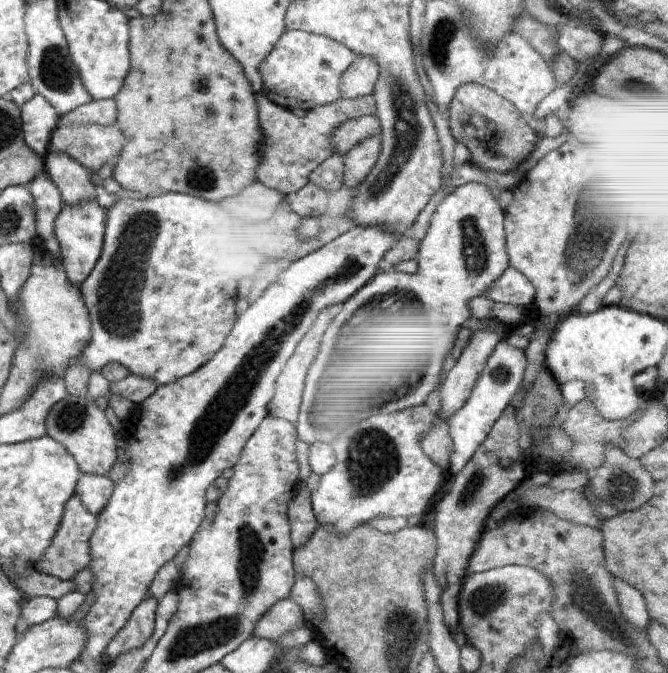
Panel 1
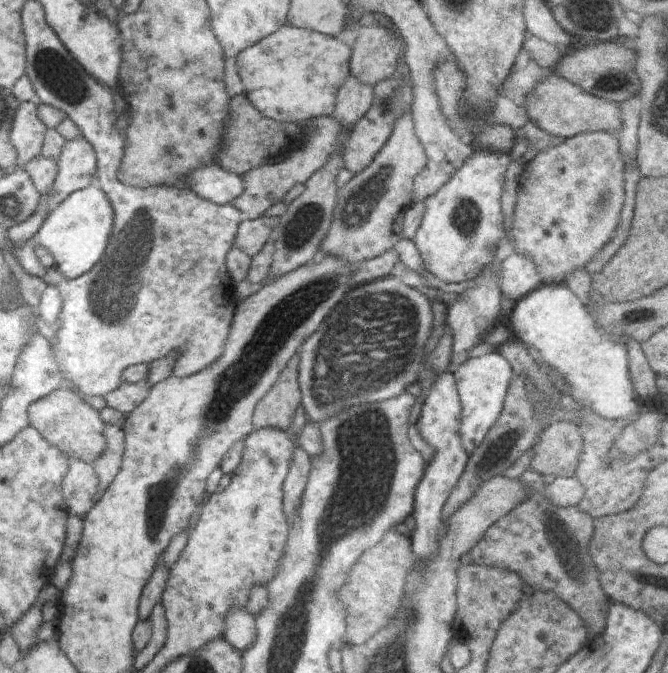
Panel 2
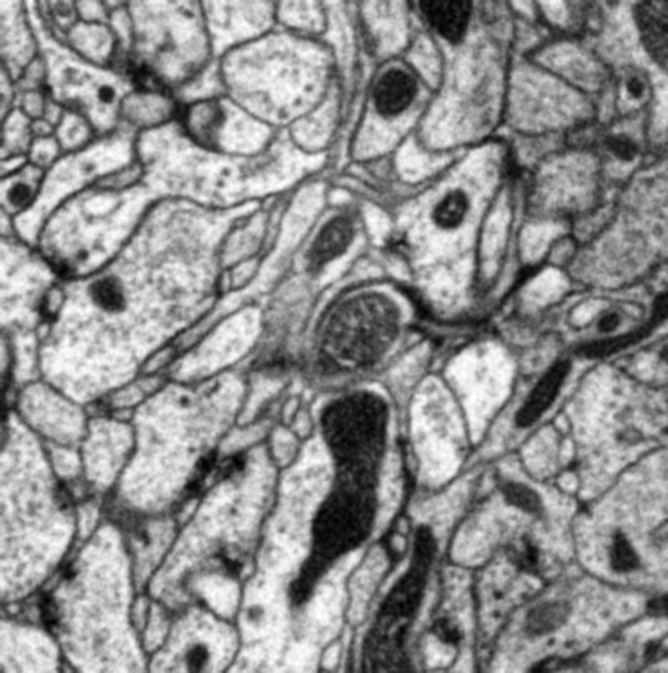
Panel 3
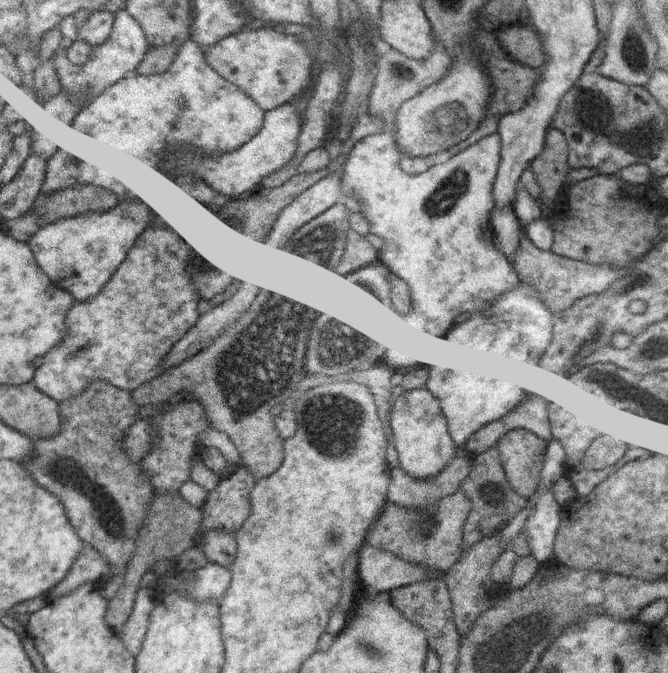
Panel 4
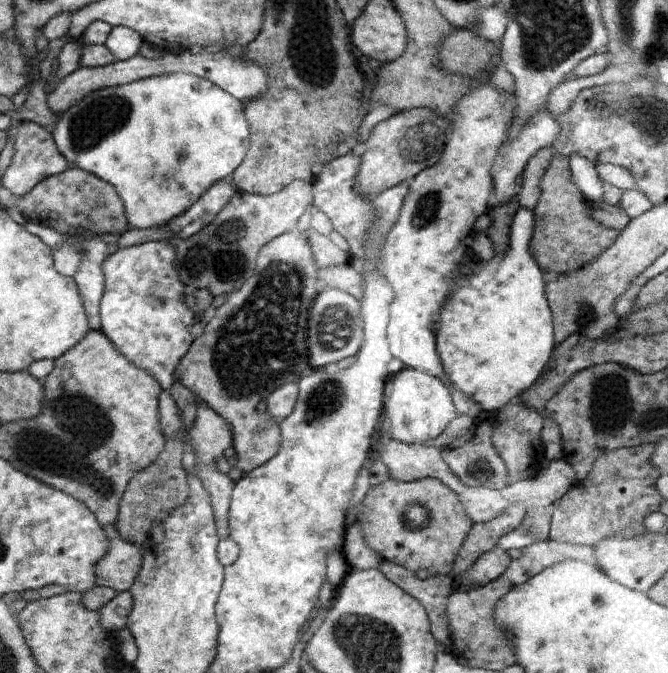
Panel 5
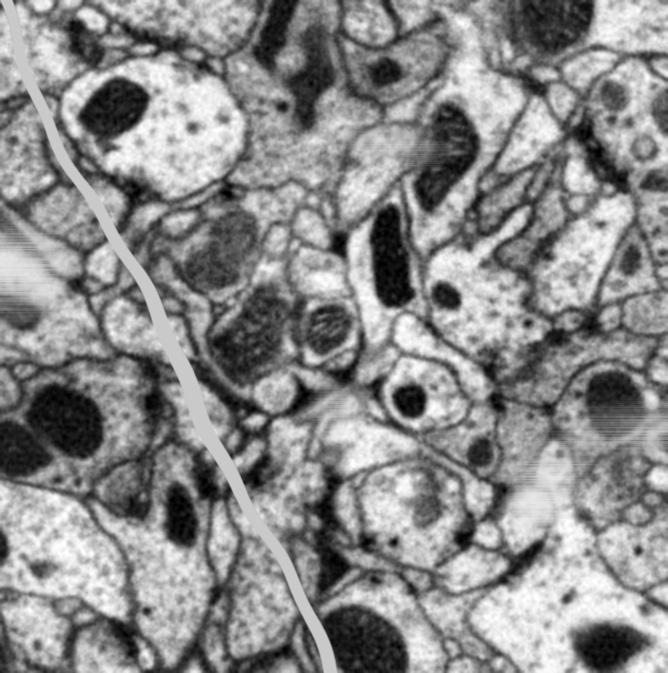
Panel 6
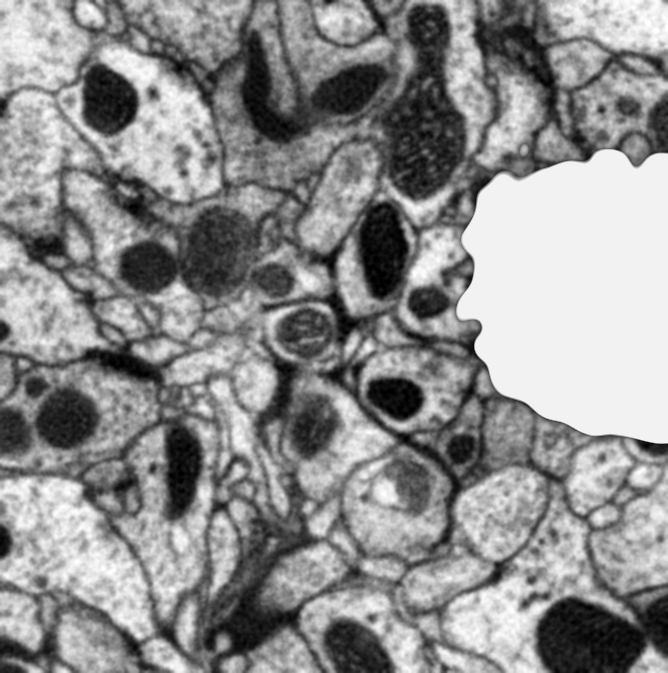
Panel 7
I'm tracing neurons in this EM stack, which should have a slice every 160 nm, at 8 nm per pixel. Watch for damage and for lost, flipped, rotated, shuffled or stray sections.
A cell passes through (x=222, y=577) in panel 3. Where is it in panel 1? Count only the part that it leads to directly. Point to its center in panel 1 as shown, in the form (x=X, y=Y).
(x=255, y=657)

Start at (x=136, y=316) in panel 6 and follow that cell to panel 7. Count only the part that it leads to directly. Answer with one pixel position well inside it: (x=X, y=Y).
(x=122, y=313)

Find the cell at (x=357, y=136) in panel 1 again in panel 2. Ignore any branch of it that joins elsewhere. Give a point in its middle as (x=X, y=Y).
(x=268, y=185)

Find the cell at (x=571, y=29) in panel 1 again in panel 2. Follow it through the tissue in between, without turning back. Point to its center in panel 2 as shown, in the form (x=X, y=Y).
(x=540, y=24)

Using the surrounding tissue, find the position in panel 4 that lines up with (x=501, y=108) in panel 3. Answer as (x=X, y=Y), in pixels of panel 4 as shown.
(x=506, y=99)

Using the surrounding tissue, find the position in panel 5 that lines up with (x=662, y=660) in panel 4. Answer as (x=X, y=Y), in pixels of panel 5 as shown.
(x=667, y=649)

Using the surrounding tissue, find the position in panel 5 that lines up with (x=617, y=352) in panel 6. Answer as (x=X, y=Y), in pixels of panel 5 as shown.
(x=609, y=355)

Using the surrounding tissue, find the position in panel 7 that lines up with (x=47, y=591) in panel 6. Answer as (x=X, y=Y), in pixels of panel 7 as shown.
(x=49, y=590)

